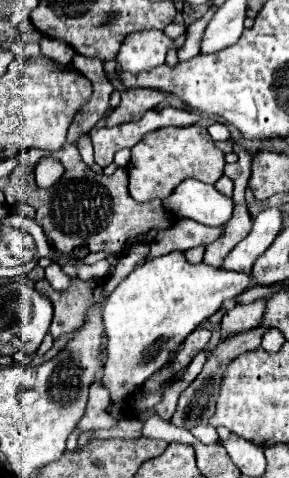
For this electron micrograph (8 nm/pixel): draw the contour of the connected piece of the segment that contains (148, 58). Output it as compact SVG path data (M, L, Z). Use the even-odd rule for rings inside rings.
M144 30L128 36L116 56L116 64L122 72L142 74L164 64L168 50L174 48L174 40L162 30Z

